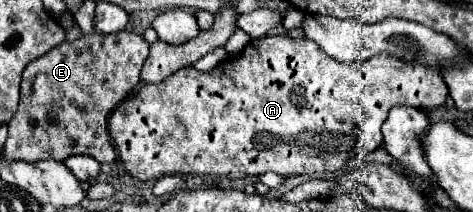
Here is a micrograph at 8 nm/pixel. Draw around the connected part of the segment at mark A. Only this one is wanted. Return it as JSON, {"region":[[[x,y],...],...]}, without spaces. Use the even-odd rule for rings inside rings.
{"region":[[[262,36],[258,40],[250,40],[240,54],[228,56],[222,60],[214,70],[210,72],[198,72],[192,66],[180,68],[178,72],[170,74],[166,80],[160,84],[144,84],[136,96],[126,98],[118,108],[112,112],[108,120],[108,132],[114,142],[114,148],[126,168],[134,178],[138,180],[150,180],[150,178],[160,178],[164,174],[216,174],[216,176],[228,176],[232,180],[244,178],[244,176],[258,176],[264,172],[276,172],[282,176],[296,176],[296,174],[316,174],[316,172],[336,172],[340,170],[350,158],[366,154],[376,150],[382,144],[382,132],[380,126],[388,116],[388,110],[396,104],[406,104],[406,106],[416,106],[420,110],[428,108],[440,108],[446,104],[448,98],[448,86],[442,78],[442,74],[436,68],[424,66],[420,62],[408,62],[408,60],[396,60],[396,56],[386,56],[378,54],[370,60],[362,62],[338,62],[330,56],[326,56],[318,44],[314,44],[308,38],[290,38],[290,36]]]}

